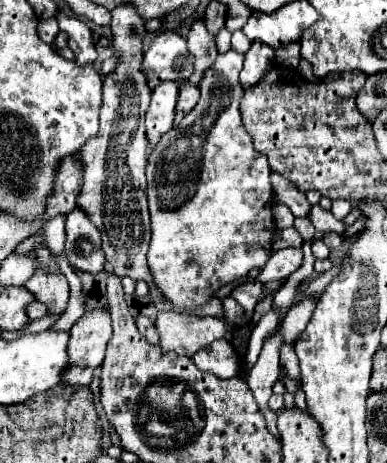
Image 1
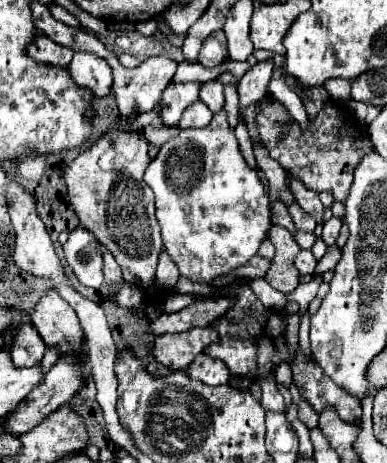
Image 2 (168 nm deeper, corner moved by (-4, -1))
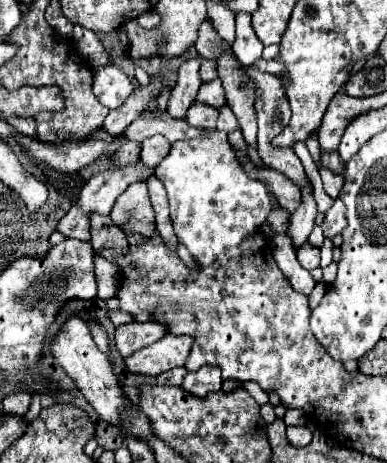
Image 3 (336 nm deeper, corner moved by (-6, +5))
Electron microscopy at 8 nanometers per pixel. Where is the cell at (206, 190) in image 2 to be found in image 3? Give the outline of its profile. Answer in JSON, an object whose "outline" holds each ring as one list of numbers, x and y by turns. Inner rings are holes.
{"outline":[[203,131,203,137,173,143,171,153,157,165,155,175,167,189,175,233,179,241,191,251,191,255,199,265,211,265,219,257,223,247,239,245,239,241,255,233,265,223,267,215,273,209,267,189,261,183,251,181,243,171,241,163,235,157,233,147,227,141,227,133]]}

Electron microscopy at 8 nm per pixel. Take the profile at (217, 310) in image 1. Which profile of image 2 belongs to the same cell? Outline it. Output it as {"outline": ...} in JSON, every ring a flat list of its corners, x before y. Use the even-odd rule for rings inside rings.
{"outline":[[133,109,127,117,117,117,105,135,101,135,87,151,65,167,69,203,81,225,107,247,123,269,127,283,153,285,155,269,163,249,159,223,155,219,155,199,151,187,143,181,149,159,149,141,143,129,123,129,135,123,139,111]]}

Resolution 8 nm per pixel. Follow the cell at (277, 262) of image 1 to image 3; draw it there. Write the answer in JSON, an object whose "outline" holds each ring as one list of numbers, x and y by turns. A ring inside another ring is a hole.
{"outline":[[305,243,305,245,297,251,297,259,299,259,299,263,301,263,305,269,313,271,313,269,319,267,319,249,313,247,311,243]]}

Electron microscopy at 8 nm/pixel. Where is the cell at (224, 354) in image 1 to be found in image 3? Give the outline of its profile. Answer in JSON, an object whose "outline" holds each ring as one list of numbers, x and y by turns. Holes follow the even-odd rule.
{"outline":[[205,365,199,369,199,373,187,373,181,387,195,397,205,397,207,393,221,391,221,383,223,381,219,377,219,369,207,369]]}

